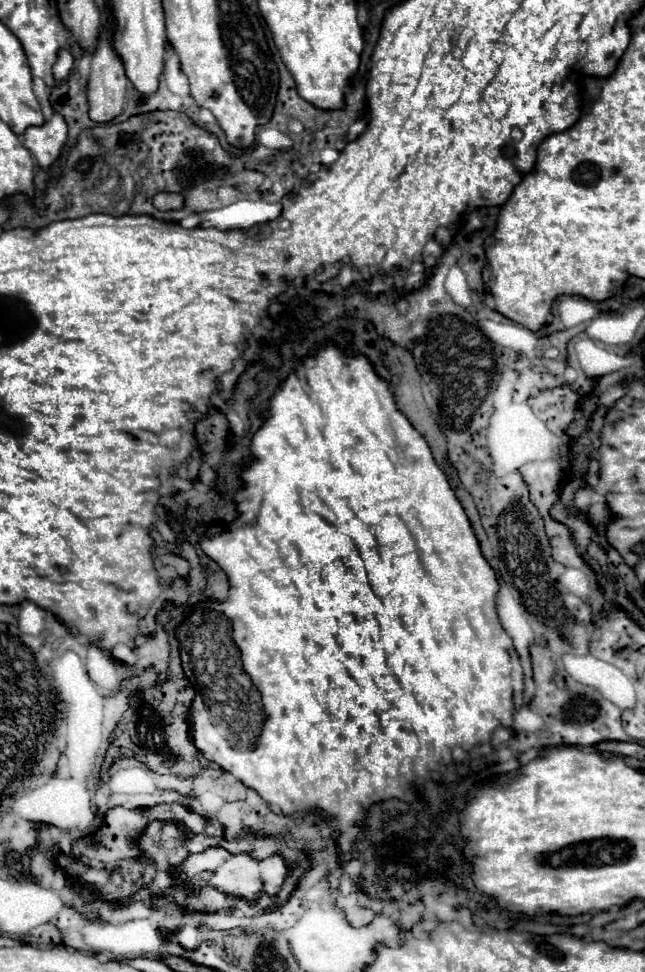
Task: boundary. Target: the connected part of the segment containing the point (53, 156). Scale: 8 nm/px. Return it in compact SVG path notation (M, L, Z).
M53 114L49 122L39 128L27 128L23 134L23 144L35 156L37 166L49 170L51 164L59 158L67 140L67 122L61 114Z

